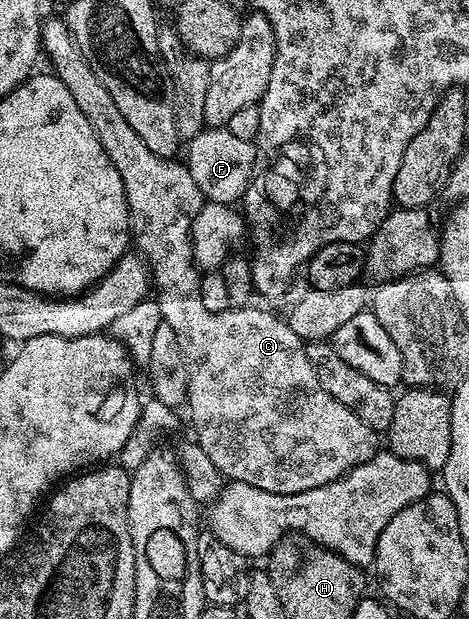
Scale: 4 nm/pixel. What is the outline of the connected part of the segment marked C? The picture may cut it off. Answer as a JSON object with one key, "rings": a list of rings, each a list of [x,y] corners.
{"rings":[[[45,18],[41,22],[40,45],[43,58],[48,58],[52,66],[49,68],[59,77],[62,85],[70,89],[70,97],[74,97],[86,121],[90,121],[90,129],[94,129],[102,149],[106,149],[106,157],[110,157],[114,169],[118,169],[118,177],[122,177],[124,200],[128,203],[131,242],[150,272],[150,283],[161,320],[173,330],[178,349],[186,363],[186,411],[192,414],[193,425],[200,431],[208,431],[211,427],[229,427],[232,431],[240,431],[248,427],[252,434],[252,439],[199,440],[199,445],[220,470],[223,478],[234,483],[254,485],[254,489],[266,489],[266,493],[289,495],[326,485],[350,469],[370,461],[370,457],[378,450],[377,432],[369,429],[354,413],[350,413],[342,401],[334,401],[334,397],[322,389],[322,381],[318,381],[318,373],[314,373],[314,365],[310,365],[310,357],[306,357],[305,340],[300,339],[294,329],[290,329],[288,322],[283,318],[275,319],[268,311],[229,309],[222,313],[210,313],[210,309],[202,305],[200,275],[190,258],[192,216],[199,213],[202,196],[187,166],[183,162],[176,163],[175,158],[163,159],[146,149],[142,137],[138,137],[138,133],[126,125],[126,117],[122,117],[118,105],[114,105],[114,97],[106,93],[106,85],[94,77],[94,69],[90,69],[86,57],[82,57],[63,18]]]}

